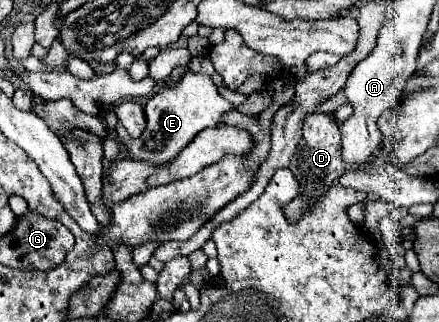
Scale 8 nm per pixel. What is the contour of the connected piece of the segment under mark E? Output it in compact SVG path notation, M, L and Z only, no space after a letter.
M186 72L182 80L170 88L158 90L146 104L146 128L138 138L132 138L120 124L116 126L116 132L120 136L122 148L130 154L132 160L144 160L154 166L166 166L182 148L186 148L192 138L202 132L208 126L216 126L222 114L234 110L234 104L222 98L212 82L210 76L204 74L192 74Z

